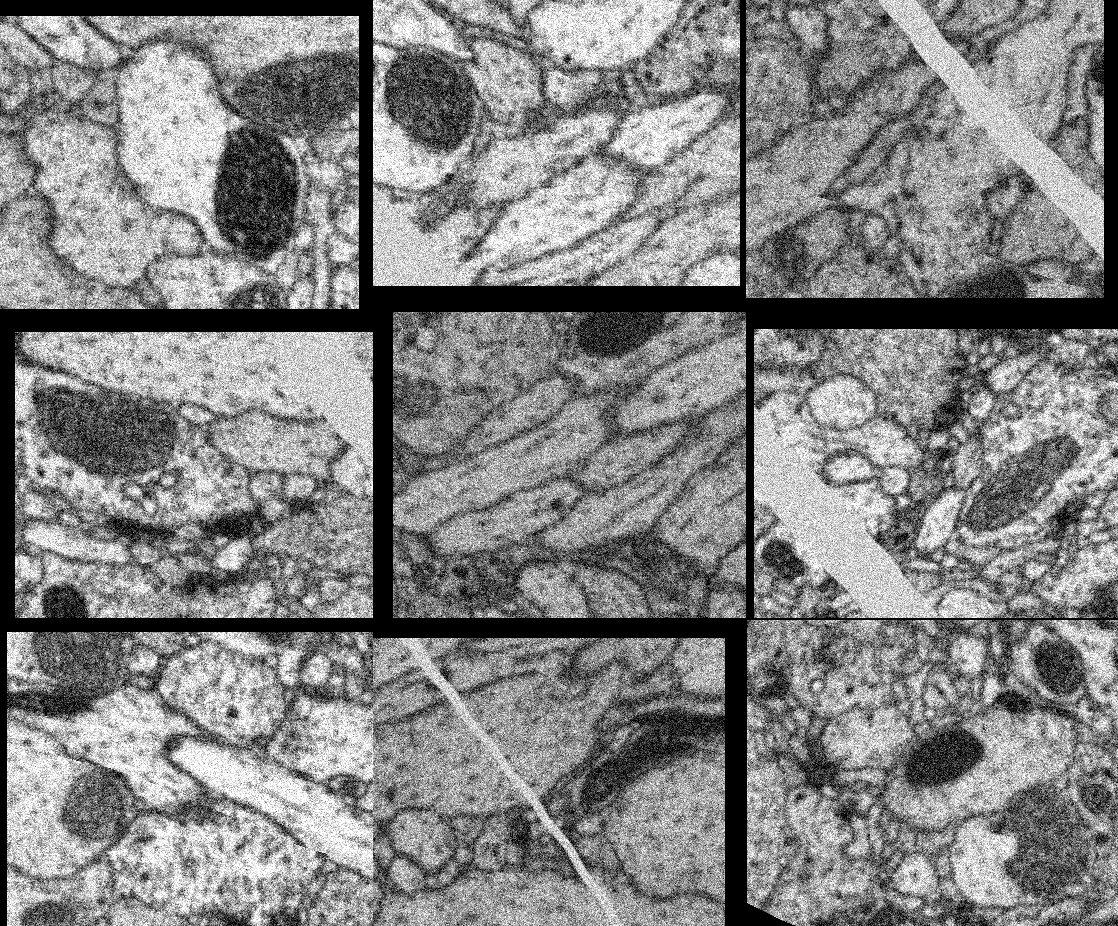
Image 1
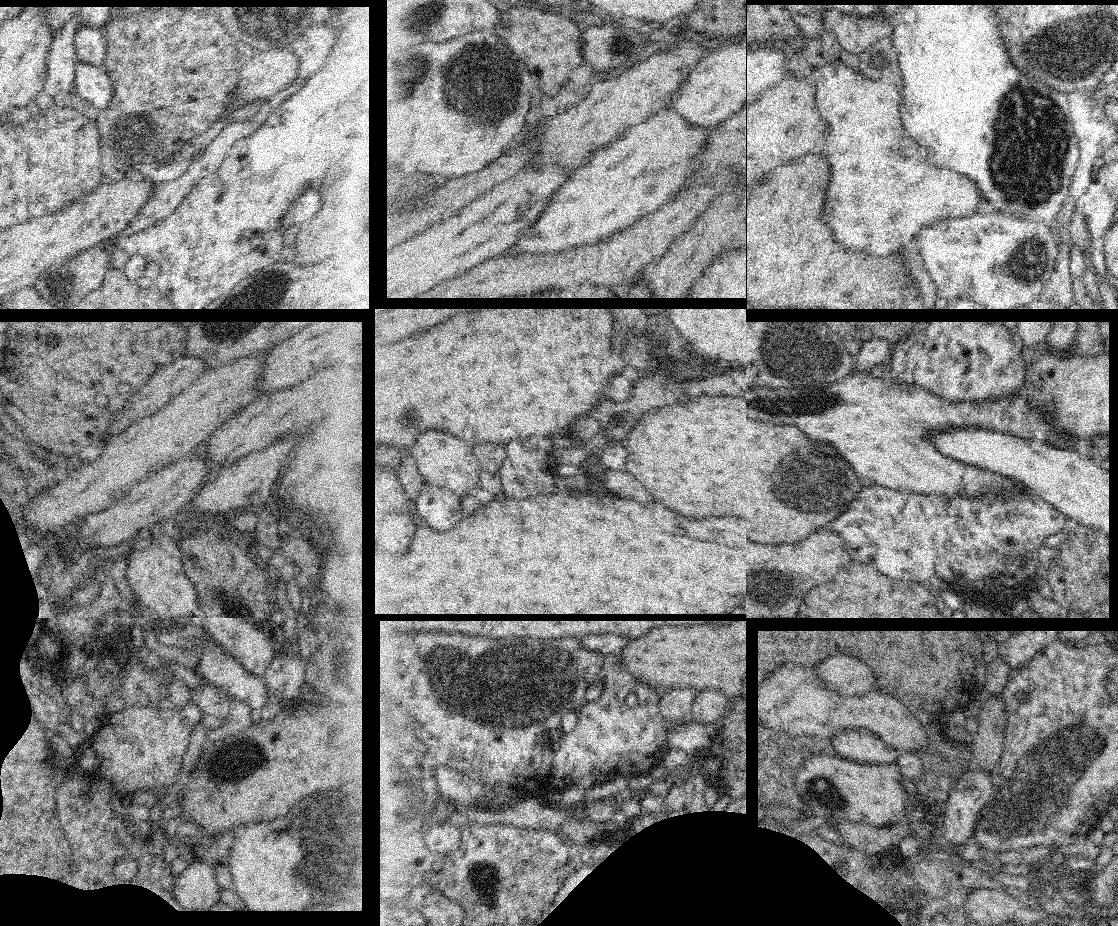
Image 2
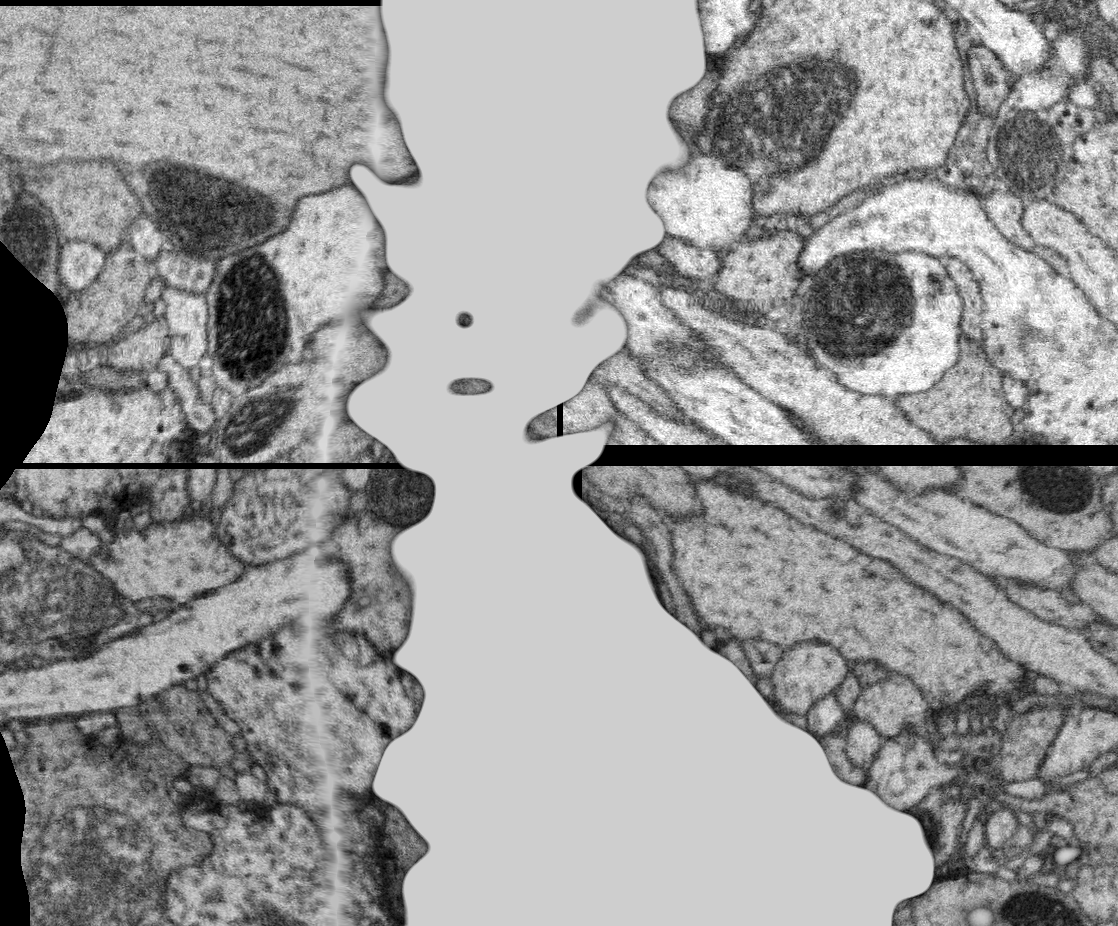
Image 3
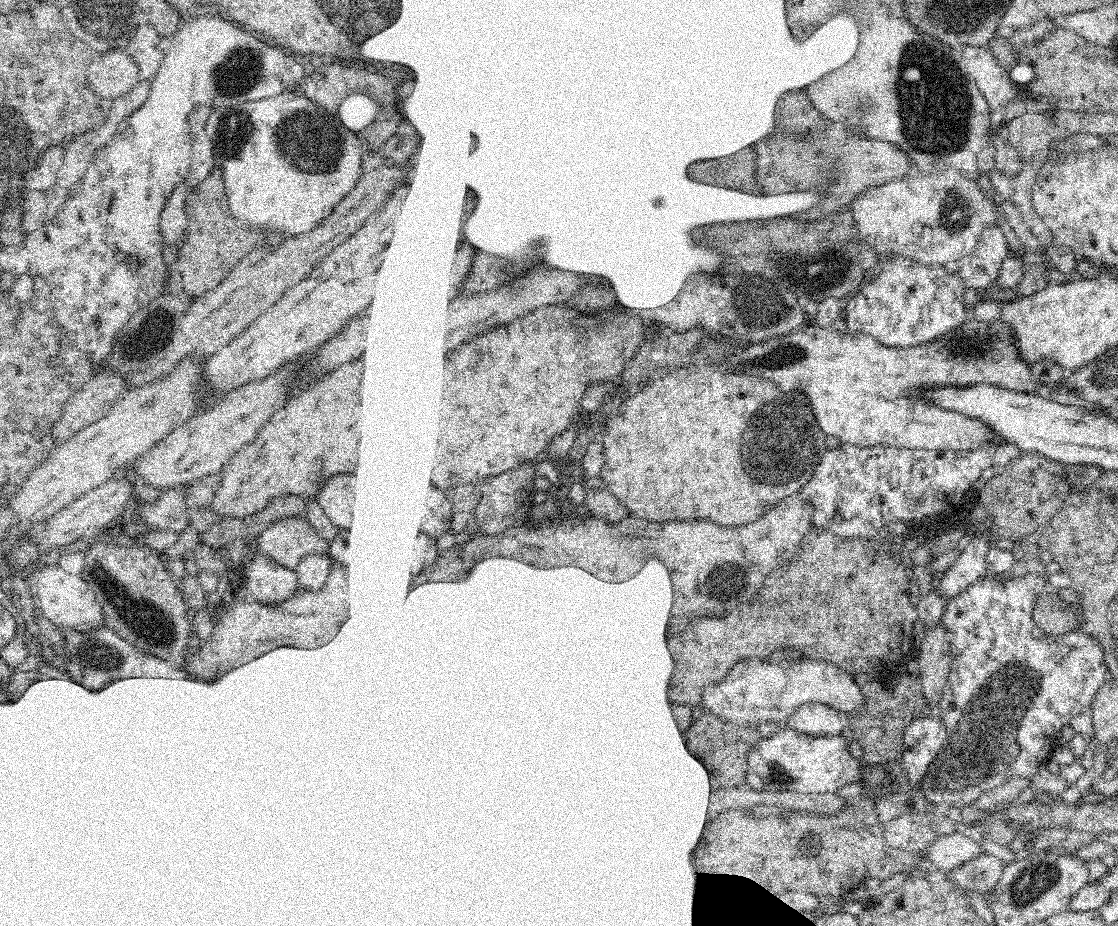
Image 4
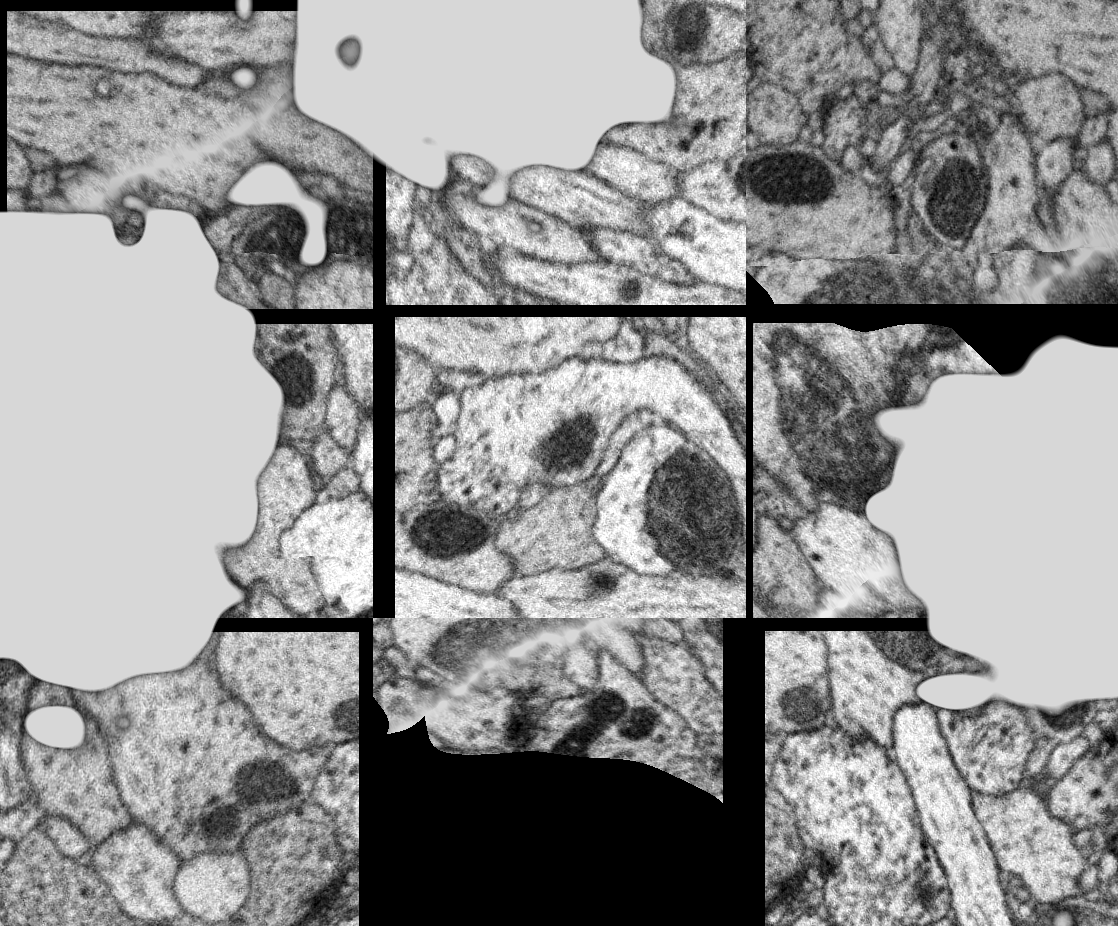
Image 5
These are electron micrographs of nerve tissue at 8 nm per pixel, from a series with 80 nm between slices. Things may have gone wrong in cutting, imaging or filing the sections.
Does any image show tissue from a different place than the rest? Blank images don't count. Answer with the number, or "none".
none

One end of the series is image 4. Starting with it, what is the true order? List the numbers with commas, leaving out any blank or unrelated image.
4, 2, 1, 3, 5

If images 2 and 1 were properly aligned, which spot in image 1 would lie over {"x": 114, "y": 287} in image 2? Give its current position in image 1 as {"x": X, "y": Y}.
{"x": 852, "y": 253}

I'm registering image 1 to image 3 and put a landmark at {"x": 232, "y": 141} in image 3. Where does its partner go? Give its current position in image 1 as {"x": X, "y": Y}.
{"x": 276, "y": 22}

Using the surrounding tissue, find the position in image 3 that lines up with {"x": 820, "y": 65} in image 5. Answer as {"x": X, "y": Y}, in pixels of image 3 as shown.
{"x": 1113, "y": 829}

